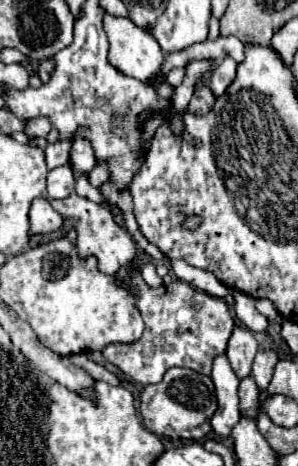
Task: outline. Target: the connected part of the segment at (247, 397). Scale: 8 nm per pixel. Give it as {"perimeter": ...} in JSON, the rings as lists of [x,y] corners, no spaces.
{"perimeter":[[[247,376],[247,378],[241,380],[239,398],[241,398],[241,412],[243,414],[253,414],[253,418],[255,418],[257,408],[259,408],[259,388],[257,388],[253,376]]]}

